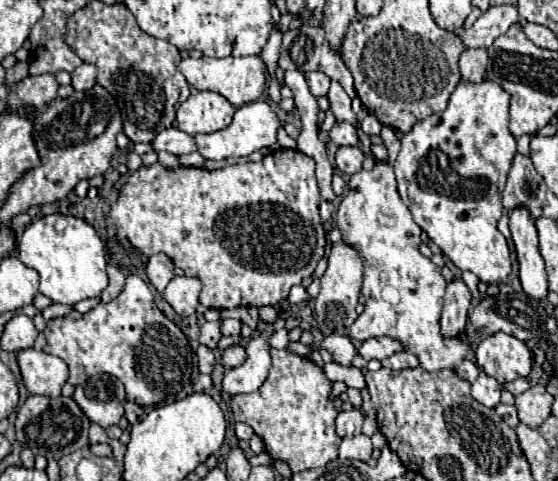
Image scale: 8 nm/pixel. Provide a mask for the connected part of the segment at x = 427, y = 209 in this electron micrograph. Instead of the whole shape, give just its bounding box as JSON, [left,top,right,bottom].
[395,80,517,282]

